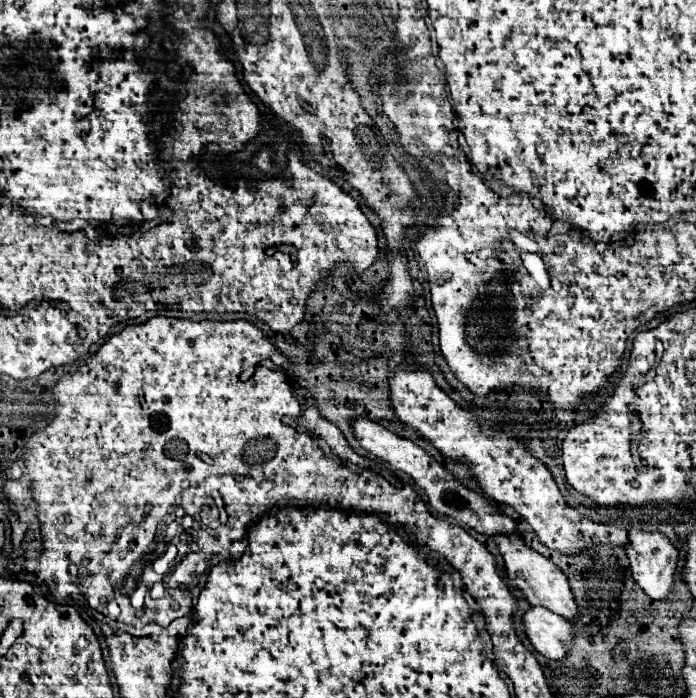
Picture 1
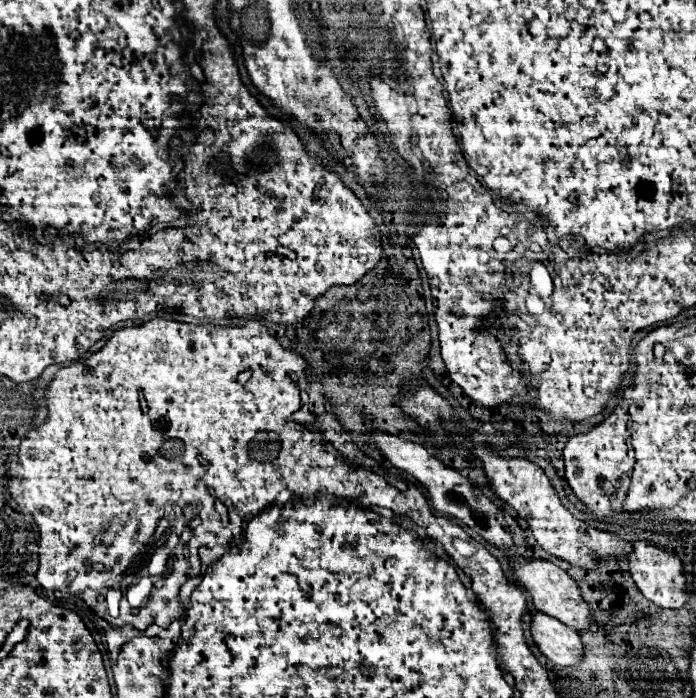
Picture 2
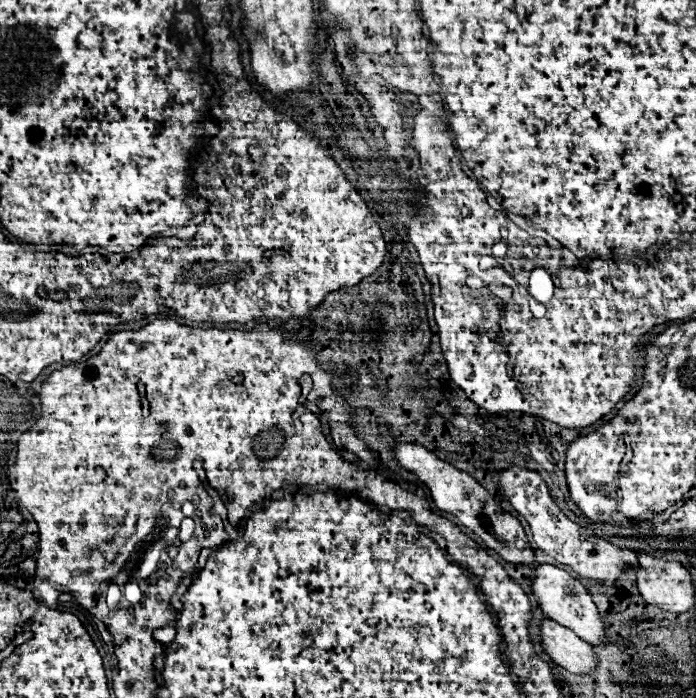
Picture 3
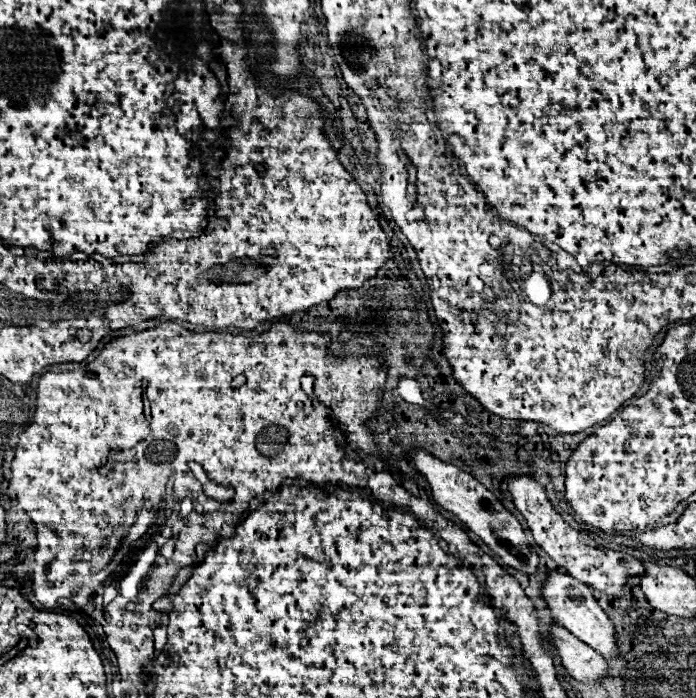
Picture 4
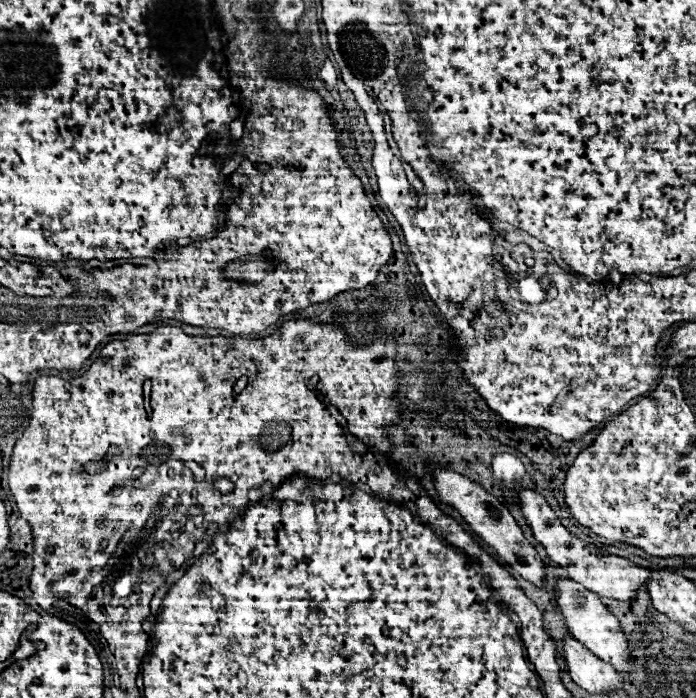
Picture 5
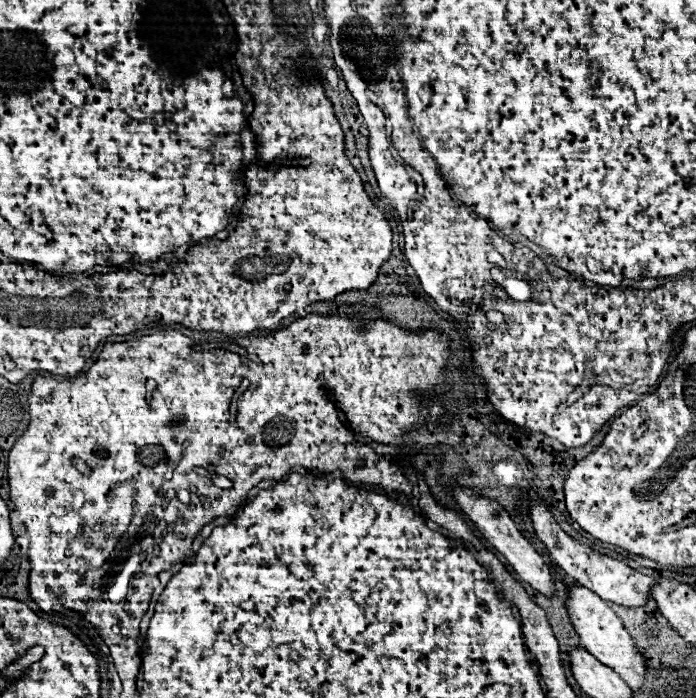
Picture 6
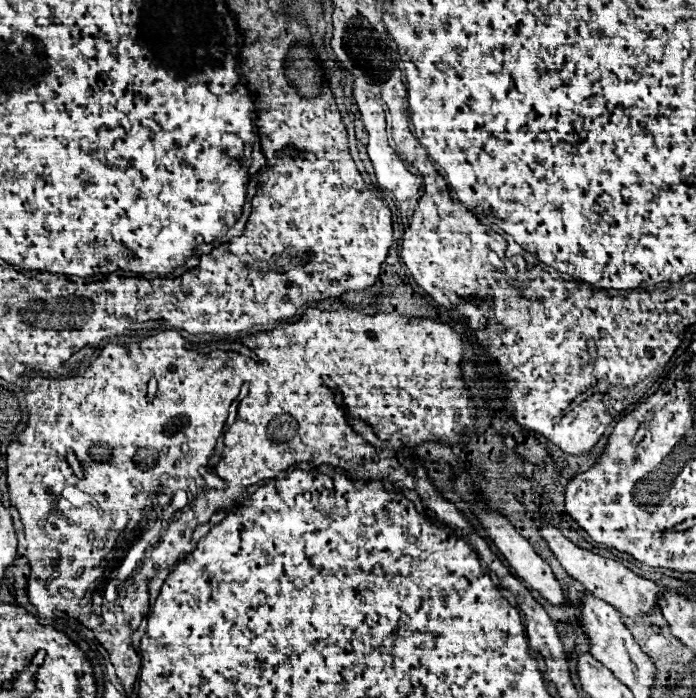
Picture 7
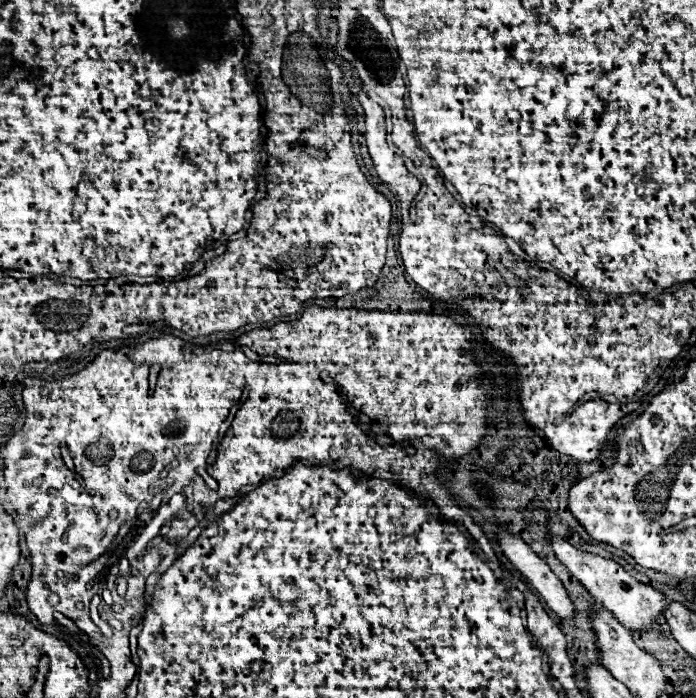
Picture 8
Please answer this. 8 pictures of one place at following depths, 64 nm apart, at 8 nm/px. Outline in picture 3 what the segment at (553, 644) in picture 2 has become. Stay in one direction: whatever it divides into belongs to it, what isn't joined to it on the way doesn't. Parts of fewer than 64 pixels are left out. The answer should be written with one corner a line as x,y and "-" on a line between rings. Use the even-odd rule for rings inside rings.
550,618
540,620
540,642
544,652
572,674
588,674
596,666
592,646

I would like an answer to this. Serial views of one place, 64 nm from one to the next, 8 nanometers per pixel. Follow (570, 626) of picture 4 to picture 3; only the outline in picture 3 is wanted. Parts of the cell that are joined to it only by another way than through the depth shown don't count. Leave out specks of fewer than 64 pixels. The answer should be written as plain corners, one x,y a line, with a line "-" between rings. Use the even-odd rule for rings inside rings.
552,564
534,566
534,574
536,576
530,578
530,586
532,586
532,594
536,596
536,602
542,608
542,612
548,618
556,620
558,624
574,630
582,640
586,640
590,644
602,644
604,624
602,624
596,604
592,602
590,594
586,592
584,584
580,584
576,578
572,578
566,570
560,570
558,566
552,566

